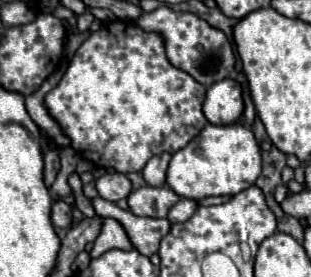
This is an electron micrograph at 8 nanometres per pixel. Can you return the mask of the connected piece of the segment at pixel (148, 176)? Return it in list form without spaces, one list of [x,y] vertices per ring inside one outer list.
[[[161,153],[161,155],[153,155],[147,165],[143,167],[143,177],[149,185],[153,187],[159,187],[165,183],[165,171],[167,171],[167,165],[171,161],[171,153]]]

